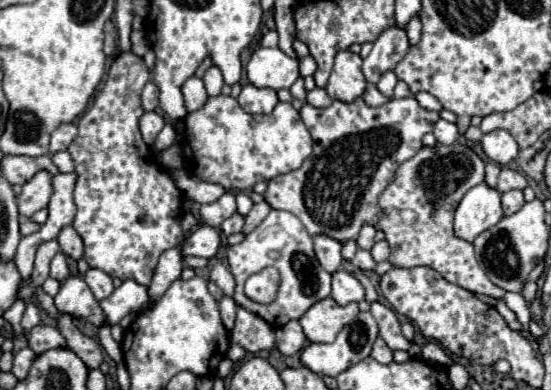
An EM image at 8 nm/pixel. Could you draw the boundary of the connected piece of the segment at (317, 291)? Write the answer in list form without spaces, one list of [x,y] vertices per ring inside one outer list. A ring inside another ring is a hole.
[[[273,209],[263,219],[263,223],[257,225],[257,229],[253,229],[253,233],[249,233],[239,245],[233,245],[227,249],[227,261],[229,261],[231,273],[237,281],[235,295],[233,295],[235,303],[243,305],[247,311],[259,315],[275,329],[283,327],[291,319],[299,319],[313,303],[329,297],[329,293],[331,293],[331,275],[325,269],[321,269],[321,265],[315,257],[315,251],[313,251],[311,235],[305,231],[303,223],[287,211]],[[265,267],[275,267],[281,275],[277,297],[269,305],[251,301],[243,293],[243,283],[247,281],[247,277],[259,273]]]

